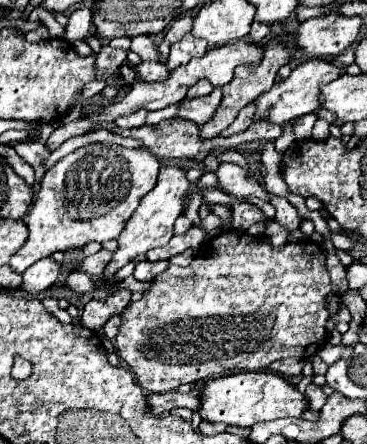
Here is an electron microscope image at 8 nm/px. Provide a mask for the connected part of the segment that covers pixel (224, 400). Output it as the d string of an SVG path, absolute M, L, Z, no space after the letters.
M239 372L209 380L201 396L201 418L207 422L223 422L233 426L253 426L257 422L277 418L301 418L309 408L309 400L285 378L275 372Z

